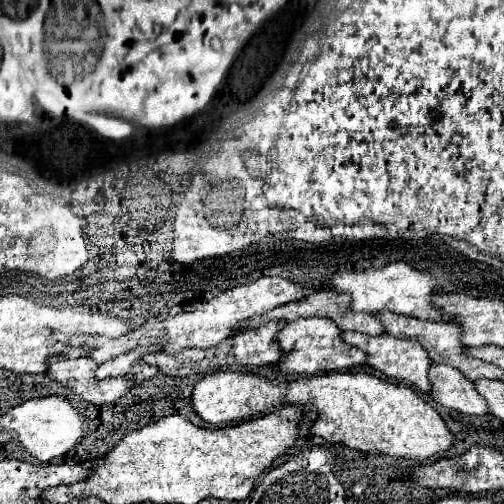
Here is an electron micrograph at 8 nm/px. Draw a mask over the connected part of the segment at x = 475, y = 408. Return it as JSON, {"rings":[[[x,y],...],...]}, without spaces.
{"rings":[[[433,364],[429,378],[433,384],[431,396],[441,406],[477,416],[485,416],[489,412],[485,398],[477,392],[477,388],[469,378],[457,372],[457,368],[445,364]]]}

